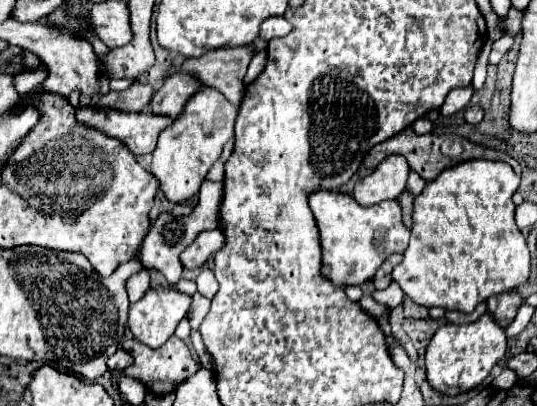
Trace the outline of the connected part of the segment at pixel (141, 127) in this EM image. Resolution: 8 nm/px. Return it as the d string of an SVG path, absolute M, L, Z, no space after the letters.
M78 107L76 119L88 129L96 129L108 137L120 139L136 157L152 153L156 149L160 131L174 121L170 117L152 115L150 111L92 111L92 107Z

